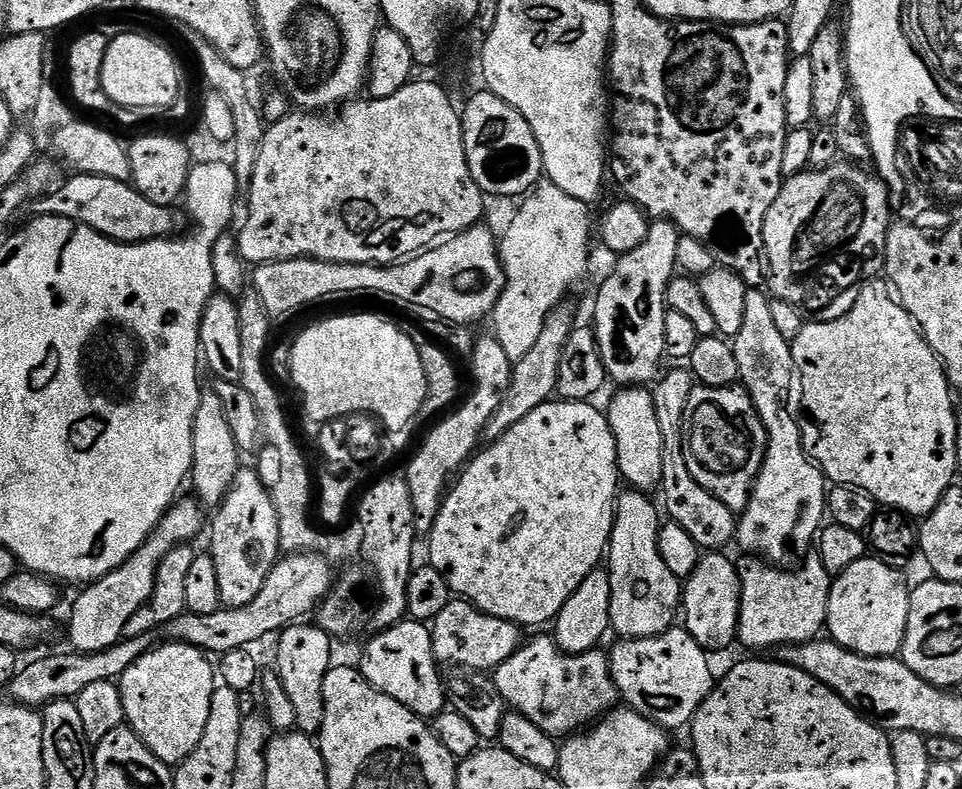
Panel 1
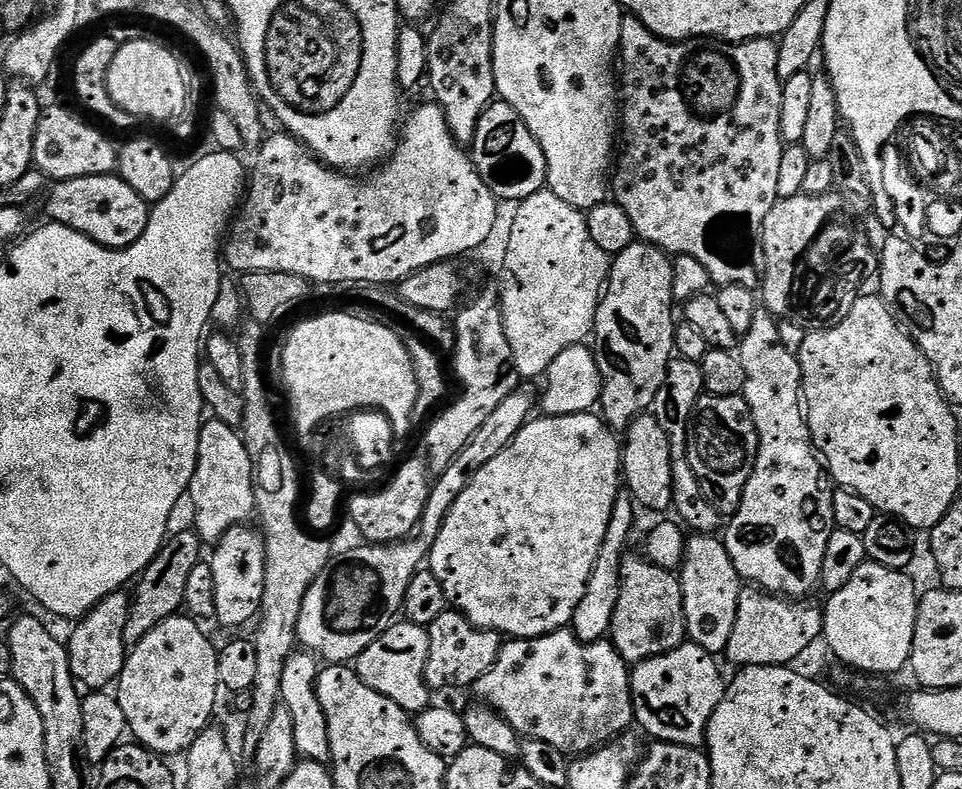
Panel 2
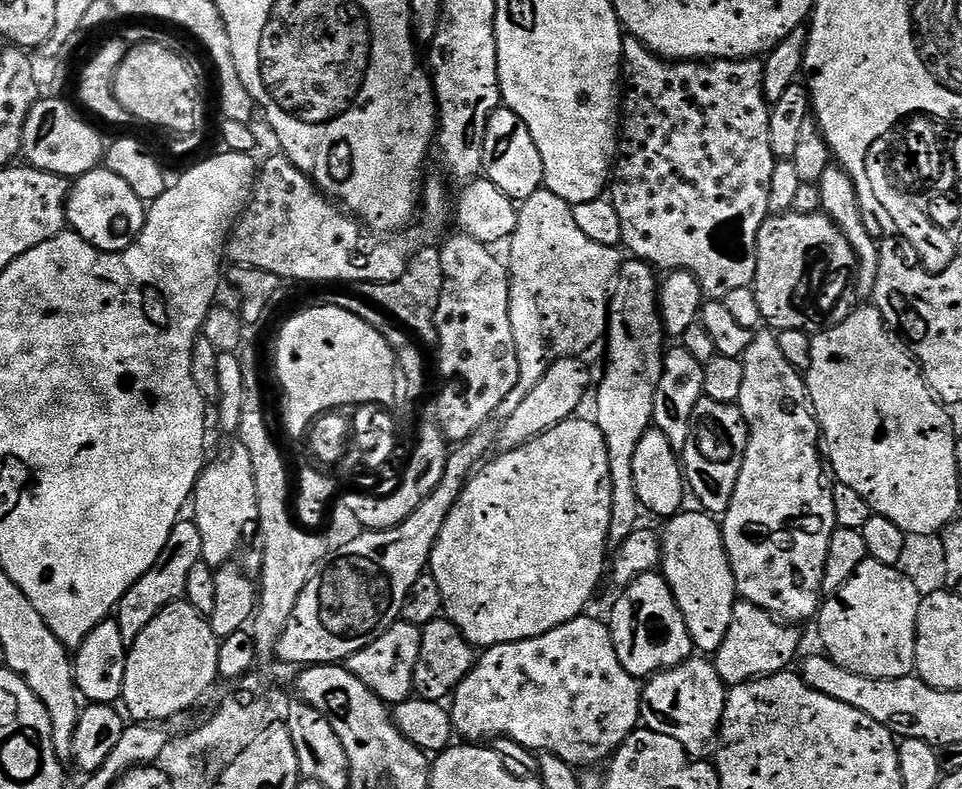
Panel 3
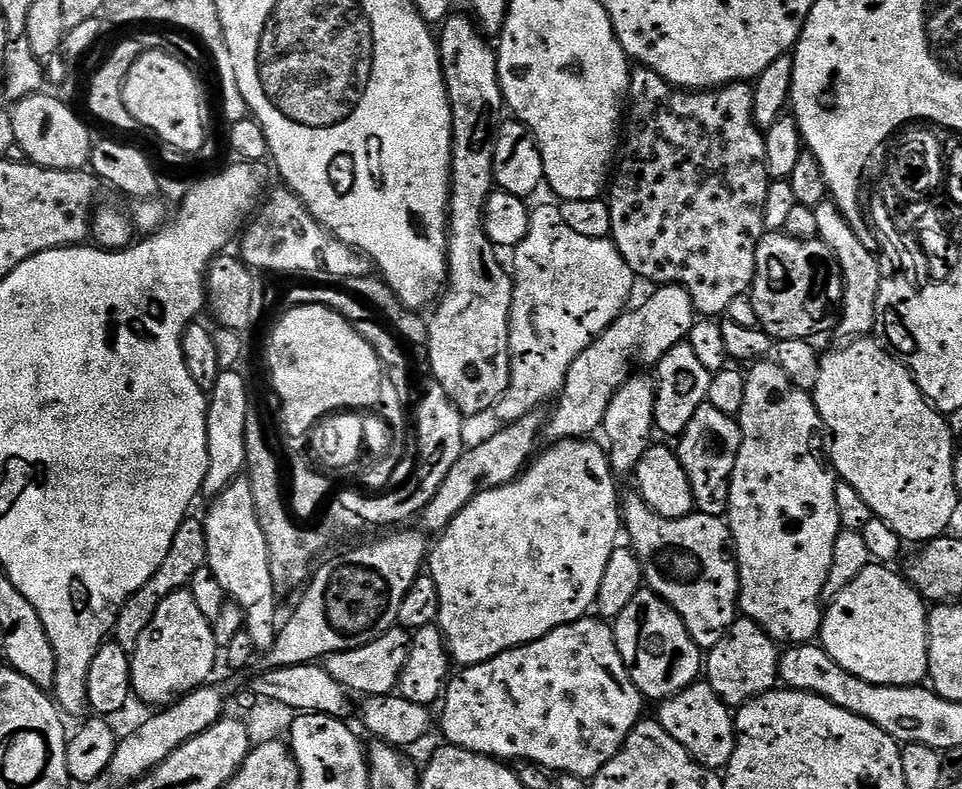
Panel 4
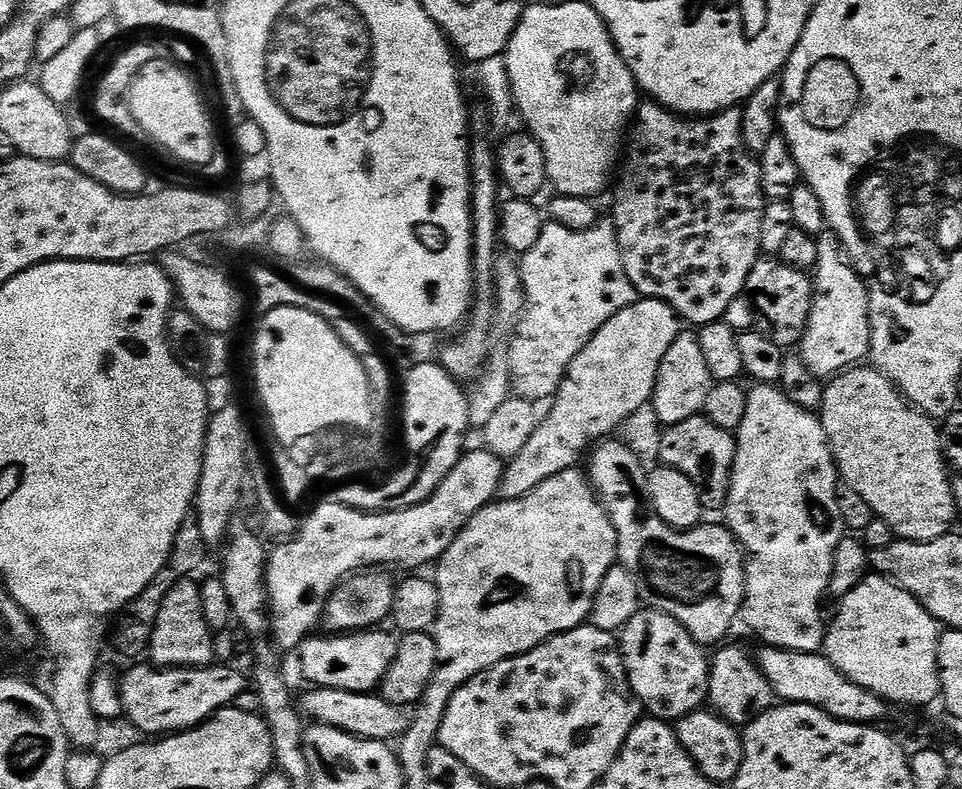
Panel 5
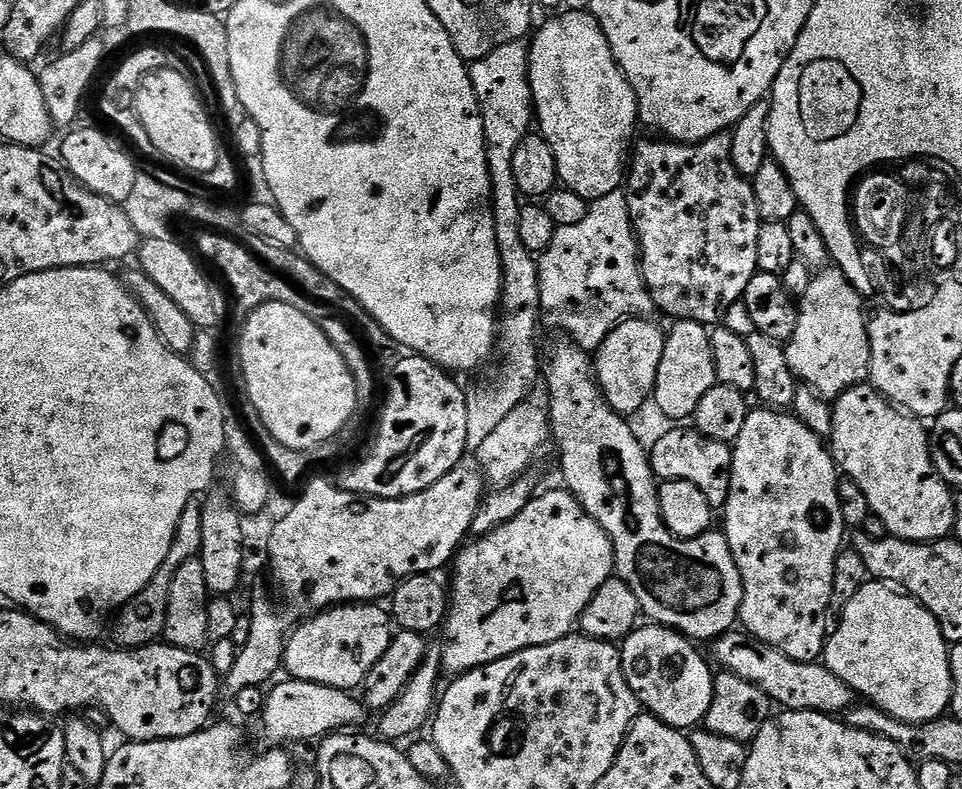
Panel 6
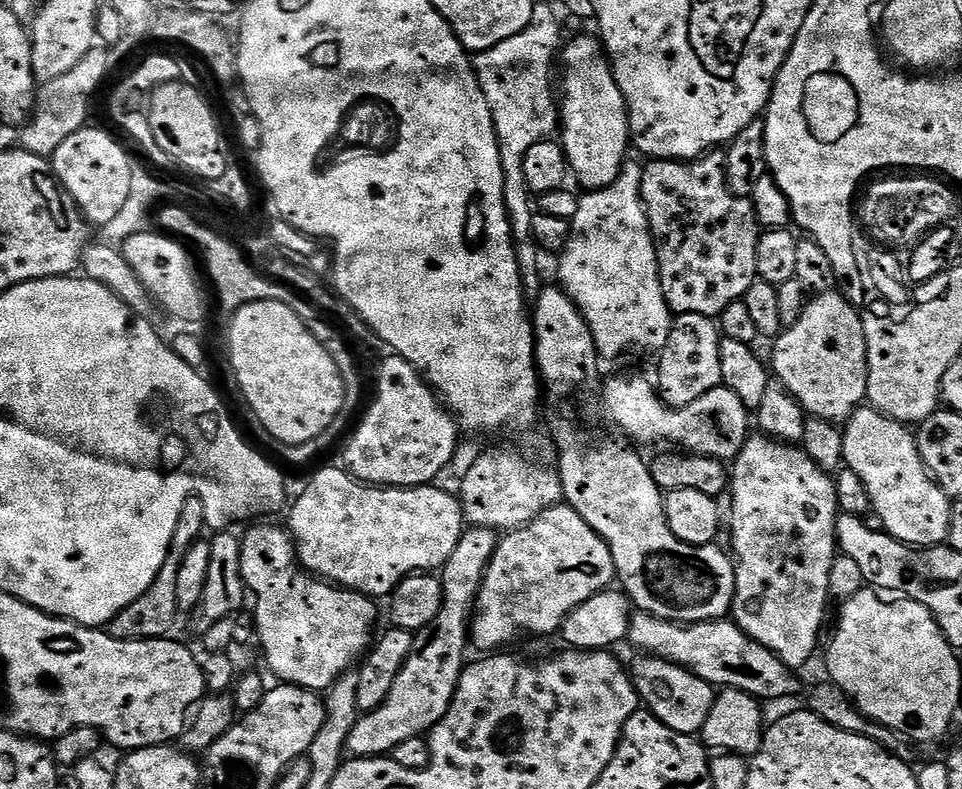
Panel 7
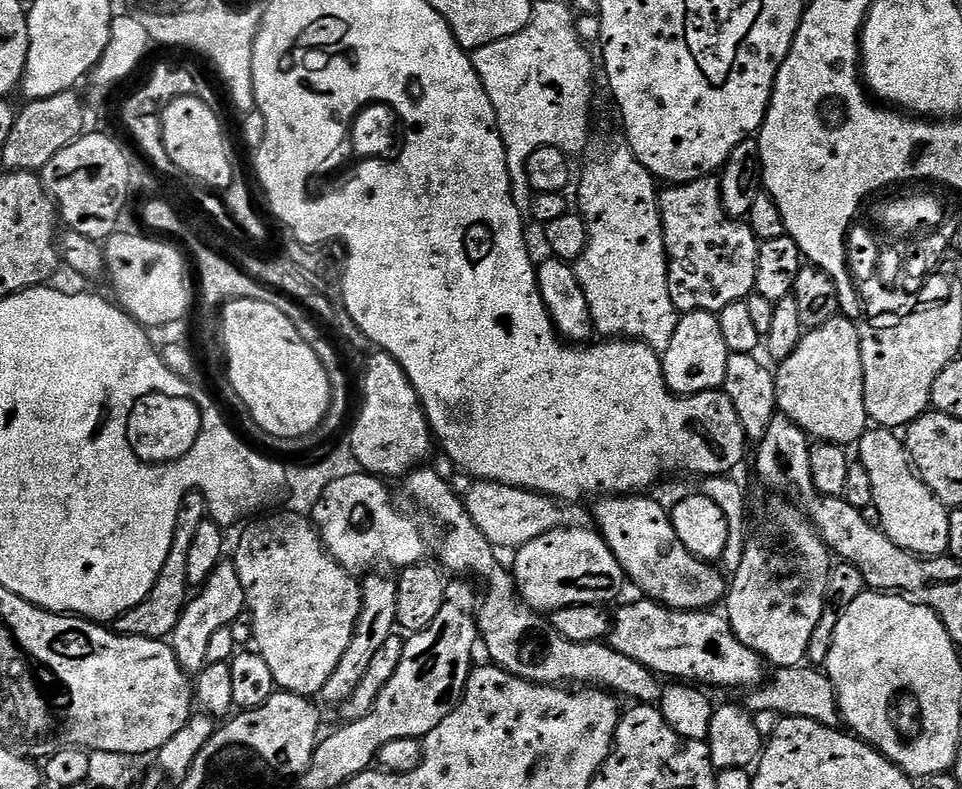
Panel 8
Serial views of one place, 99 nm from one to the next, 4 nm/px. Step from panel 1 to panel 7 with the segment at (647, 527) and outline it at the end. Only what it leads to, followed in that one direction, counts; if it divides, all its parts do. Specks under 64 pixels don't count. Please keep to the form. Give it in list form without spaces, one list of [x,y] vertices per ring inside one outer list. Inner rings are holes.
[[[640,654],[637,657],[632,668],[630,664],[630,675],[643,707],[654,713],[663,724],[670,726],[670,730],[696,736],[710,715],[710,706],[714,706],[717,689],[681,664],[673,664],[660,656]]]

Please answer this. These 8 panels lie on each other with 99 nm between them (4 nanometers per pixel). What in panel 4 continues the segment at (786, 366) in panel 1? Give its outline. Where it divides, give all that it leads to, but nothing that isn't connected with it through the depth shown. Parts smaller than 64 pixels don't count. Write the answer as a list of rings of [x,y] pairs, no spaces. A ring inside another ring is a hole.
[[[775,362],[751,365],[747,369],[744,381],[746,382],[746,399],[742,401],[742,410],[738,417],[740,421],[740,453],[734,466],[726,513],[726,523],[732,532],[734,559],[740,569],[738,608],[747,619],[755,622],[771,640],[775,640],[777,645],[799,646],[815,641],[820,635],[820,621],[822,619],[820,600],[822,601],[824,596],[824,583],[826,582],[826,574],[830,570],[830,558],[834,554],[834,542],[842,530],[838,518],[838,506],[834,506],[834,490],[838,483],[838,477],[826,459],[826,440],[822,435],[824,423],[816,409],[815,399],[809,393],[798,390],[798,386],[794,386],[794,382],[790,382],[790,378],[786,378],[786,370],[782,370],[782,366]]]

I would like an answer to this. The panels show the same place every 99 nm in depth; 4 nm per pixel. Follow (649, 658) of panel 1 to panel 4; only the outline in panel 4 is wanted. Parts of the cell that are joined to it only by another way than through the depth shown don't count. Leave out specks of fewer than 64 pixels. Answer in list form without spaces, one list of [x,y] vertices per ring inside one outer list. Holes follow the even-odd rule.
[[[707,682],[691,684],[686,690],[663,701],[659,708],[658,719],[666,734],[678,741],[703,768],[727,768],[736,745],[736,722],[729,705],[720,701]]]

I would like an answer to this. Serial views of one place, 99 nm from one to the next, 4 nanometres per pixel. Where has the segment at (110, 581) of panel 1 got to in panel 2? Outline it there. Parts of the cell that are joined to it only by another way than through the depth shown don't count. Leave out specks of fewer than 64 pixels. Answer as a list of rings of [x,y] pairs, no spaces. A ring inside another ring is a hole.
[[[124,590],[102,598],[98,606],[94,606],[85,616],[80,617],[73,627],[77,628],[73,630],[72,637],[66,640],[70,670],[83,687],[85,684],[85,689],[104,690],[119,680],[126,655],[124,635],[129,603],[129,593]]]

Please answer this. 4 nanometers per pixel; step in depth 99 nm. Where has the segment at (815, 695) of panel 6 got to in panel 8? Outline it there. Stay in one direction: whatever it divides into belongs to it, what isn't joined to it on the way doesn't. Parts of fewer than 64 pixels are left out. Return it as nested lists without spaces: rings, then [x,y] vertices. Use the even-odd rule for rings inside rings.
[[[639,599],[625,608],[615,609],[610,633],[610,643],[614,650],[626,654],[626,658],[634,658],[634,662],[646,666],[657,677],[672,676],[668,678],[676,682],[695,682],[700,686],[713,684],[716,688],[744,688],[743,690],[759,688],[764,683],[764,657],[750,650],[750,646],[746,646],[736,637],[731,624],[723,615],[715,616],[717,613],[712,610],[677,612],[676,609],[667,608],[665,604],[658,604],[654,600]]]

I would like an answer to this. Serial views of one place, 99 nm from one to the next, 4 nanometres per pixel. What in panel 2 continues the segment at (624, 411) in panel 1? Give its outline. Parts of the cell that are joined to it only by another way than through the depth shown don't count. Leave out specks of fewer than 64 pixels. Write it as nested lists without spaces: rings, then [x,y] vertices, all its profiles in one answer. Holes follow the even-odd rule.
[[[645,414],[637,416],[626,429],[622,440],[622,480],[626,485],[627,495],[641,509],[649,508],[652,512],[669,511],[672,508],[672,455],[666,430],[658,426],[655,416]]]

